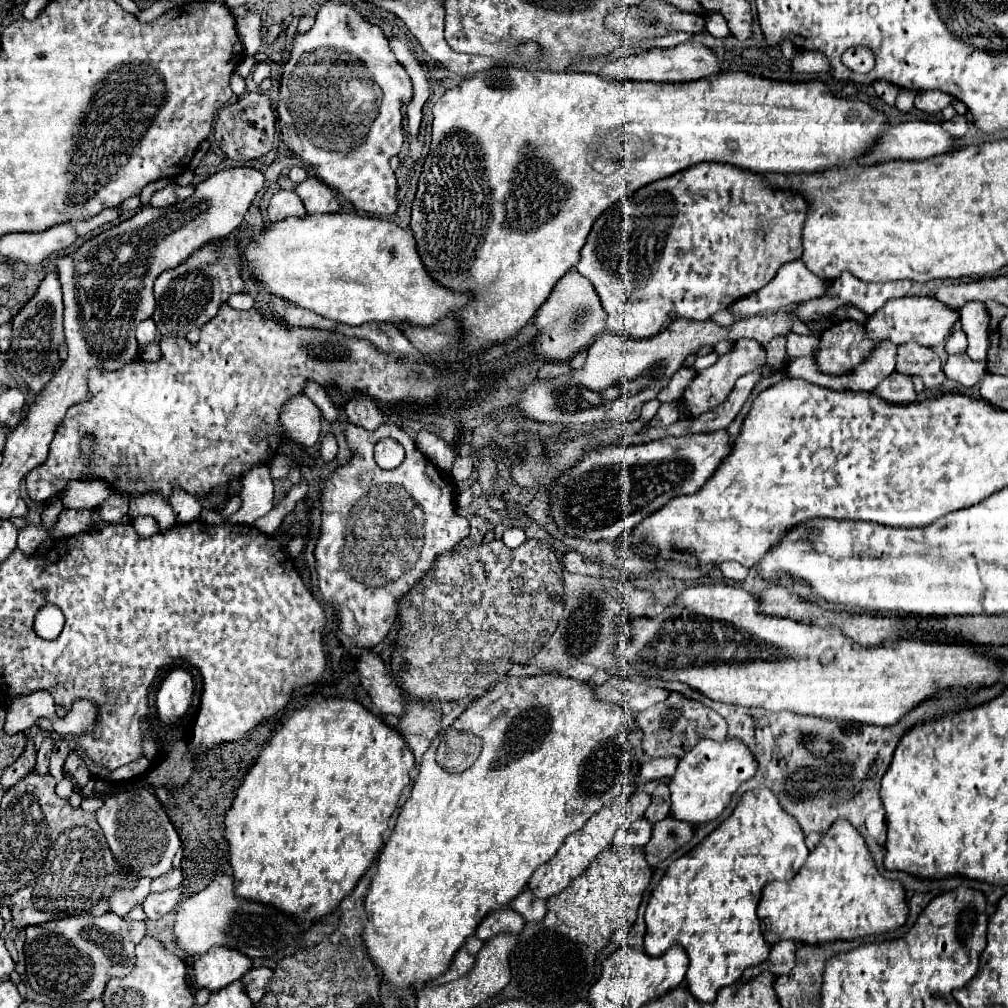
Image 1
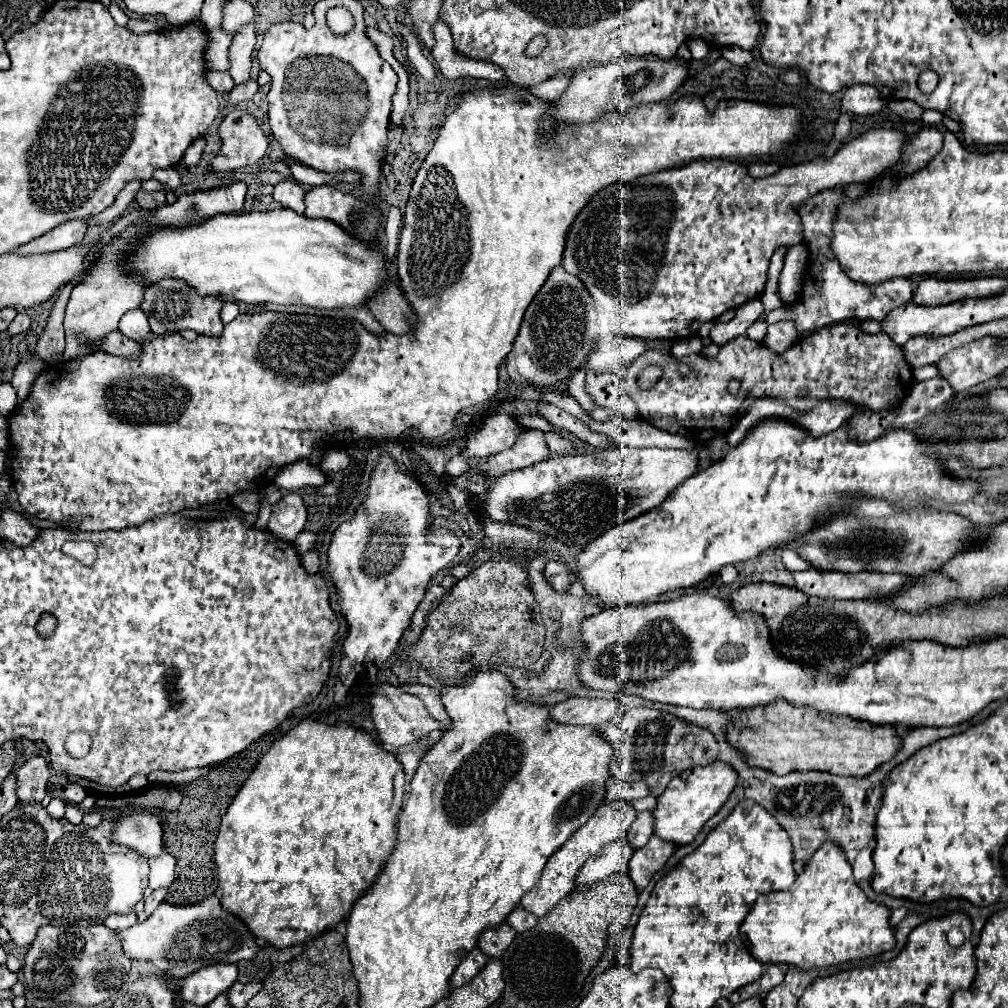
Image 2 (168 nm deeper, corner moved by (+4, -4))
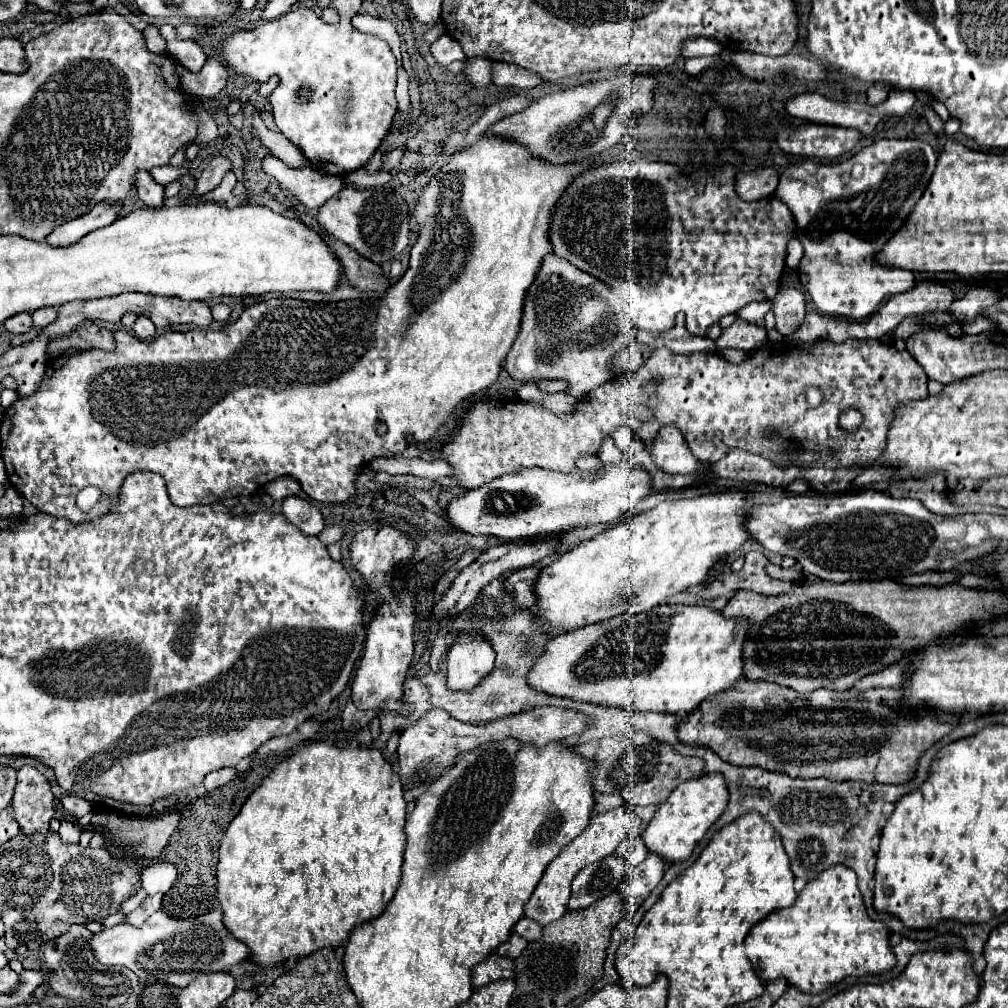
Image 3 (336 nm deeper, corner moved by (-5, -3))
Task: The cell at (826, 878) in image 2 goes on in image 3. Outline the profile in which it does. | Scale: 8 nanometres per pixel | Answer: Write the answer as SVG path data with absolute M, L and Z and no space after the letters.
M833 864L807 882L795 904L771 912L745 940L745 952L763 982L785 978L805 994L819 994L845 976L879 974L895 966L889 930L881 920L871 920L857 886L855 872L845 864Z

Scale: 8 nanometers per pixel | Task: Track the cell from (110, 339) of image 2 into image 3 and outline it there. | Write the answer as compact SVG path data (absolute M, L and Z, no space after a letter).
M85 324L85 326L79 326L75 332L71 332L69 336L63 336L63 338L55 338L51 344L49 344L49 350L47 350L47 358L51 358L51 352L55 350L61 350L65 352L67 348L77 348L77 350L93 350L93 348L99 348L99 350L109 350L113 352L115 350L115 336L103 328L103 326L97 326L97 324Z

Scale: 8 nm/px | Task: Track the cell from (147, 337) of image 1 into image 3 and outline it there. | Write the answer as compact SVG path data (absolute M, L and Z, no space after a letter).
M137 316L137 320L135 320L135 334L141 340L147 340L147 338L153 338L157 334L157 328L147 316Z

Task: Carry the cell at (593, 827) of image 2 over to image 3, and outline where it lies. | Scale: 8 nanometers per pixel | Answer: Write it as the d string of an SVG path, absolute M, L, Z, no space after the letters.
M623 804L623 806L615 808L615 810L603 812L603 814L593 814L591 820L589 820L589 826L587 826L571 844L567 844L567 846L559 852L559 856L547 866L547 870L545 870L541 882L537 884L537 890L533 892L529 904L525 906L525 916L537 920L541 926L545 926L545 924L549 924L549 922L561 918L561 916L565 914L567 902L569 902L569 898L571 898L571 882L573 882L575 874L577 874L579 870L583 870L585 866L589 866L589 864L593 864L593 862L597 862L597 860L601 860L601 858L613 854L615 848L619 846L619 842L629 836L631 824L633 824L635 820L639 822L637 814L635 814L627 804Z

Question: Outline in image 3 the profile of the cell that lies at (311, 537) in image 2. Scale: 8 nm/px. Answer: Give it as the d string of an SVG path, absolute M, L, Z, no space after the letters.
M331 526L331 528L323 528L317 538L323 540L325 546L329 546L329 544L333 544L333 542L339 542L341 536L343 536L343 530L341 530L339 526Z

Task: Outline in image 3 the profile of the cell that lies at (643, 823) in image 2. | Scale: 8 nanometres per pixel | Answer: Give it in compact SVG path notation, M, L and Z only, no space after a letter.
M639 836L639 838L635 838L635 840L627 840L625 844L621 844L625 850L621 852L621 856L625 858L625 862L627 862L627 866L629 868L633 868L633 866L637 866L645 856L647 856L647 846L643 844L643 838Z

